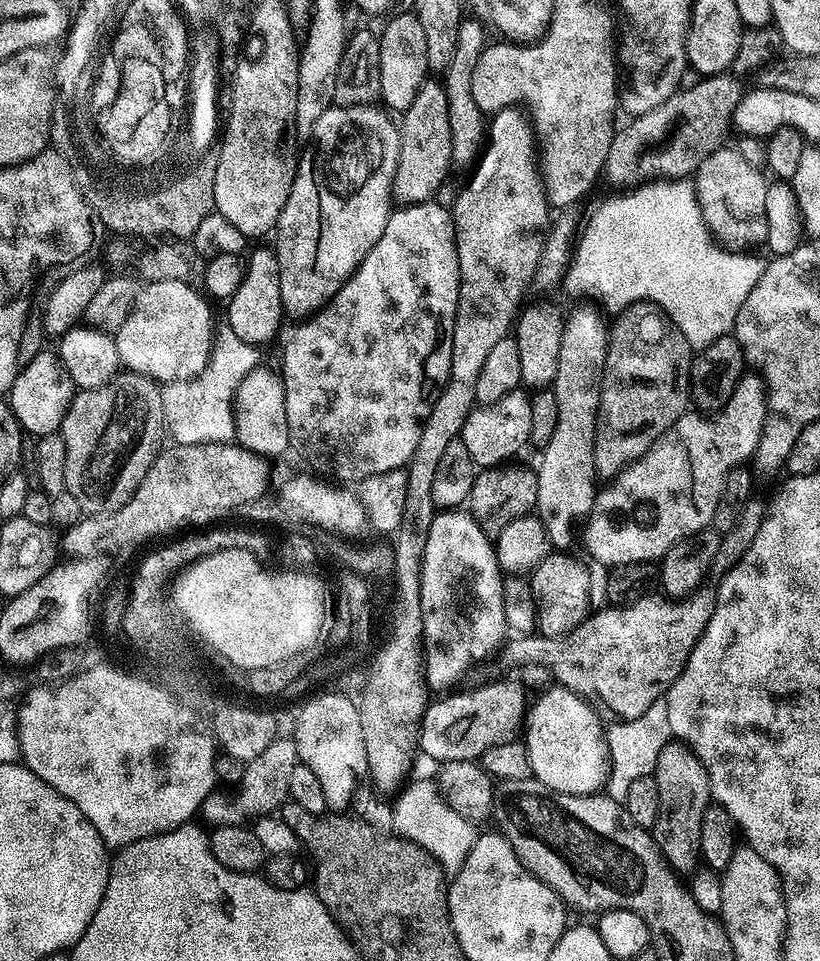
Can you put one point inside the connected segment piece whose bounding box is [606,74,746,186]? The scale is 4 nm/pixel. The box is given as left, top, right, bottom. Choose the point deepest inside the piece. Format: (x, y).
(668, 143)

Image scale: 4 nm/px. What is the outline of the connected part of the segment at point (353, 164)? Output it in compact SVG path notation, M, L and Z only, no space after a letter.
M379 103L335 105L318 118L308 148L296 166L292 193L276 223L274 251L278 258L284 311L289 317L307 318L331 303L334 294L358 270L370 250L382 238L388 217L394 211L392 183L398 170L399 123Z

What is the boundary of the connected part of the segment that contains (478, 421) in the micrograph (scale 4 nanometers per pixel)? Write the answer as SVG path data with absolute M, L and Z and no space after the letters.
M517 390L506 394L498 402L481 404L473 408L466 418L466 426L462 426L459 440L466 446L470 458L474 458L477 469L487 470L507 465L511 456L516 456L524 447L529 447L530 434L530 402L531 395L527 391Z

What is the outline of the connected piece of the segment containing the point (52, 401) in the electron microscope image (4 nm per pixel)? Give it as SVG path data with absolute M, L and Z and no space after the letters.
M42 350L34 359L21 368L14 378L10 393L12 413L25 433L32 438L59 432L62 422L68 413L68 407L78 389L70 378L66 366L61 362L55 351Z

